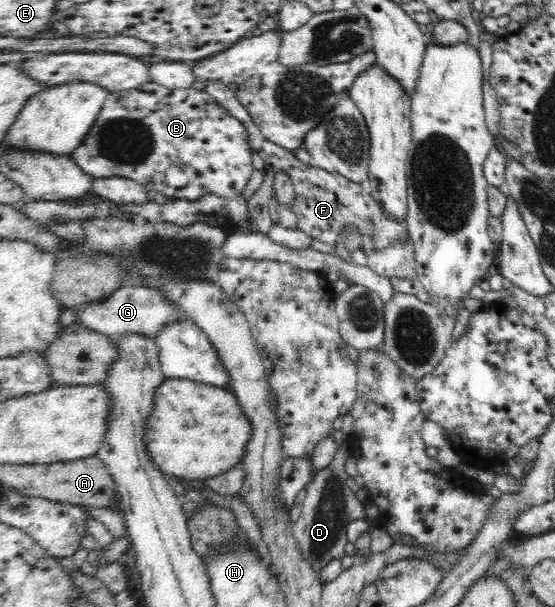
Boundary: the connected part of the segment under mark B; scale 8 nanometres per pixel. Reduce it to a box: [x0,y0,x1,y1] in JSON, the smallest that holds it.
[68,80,253,200]

